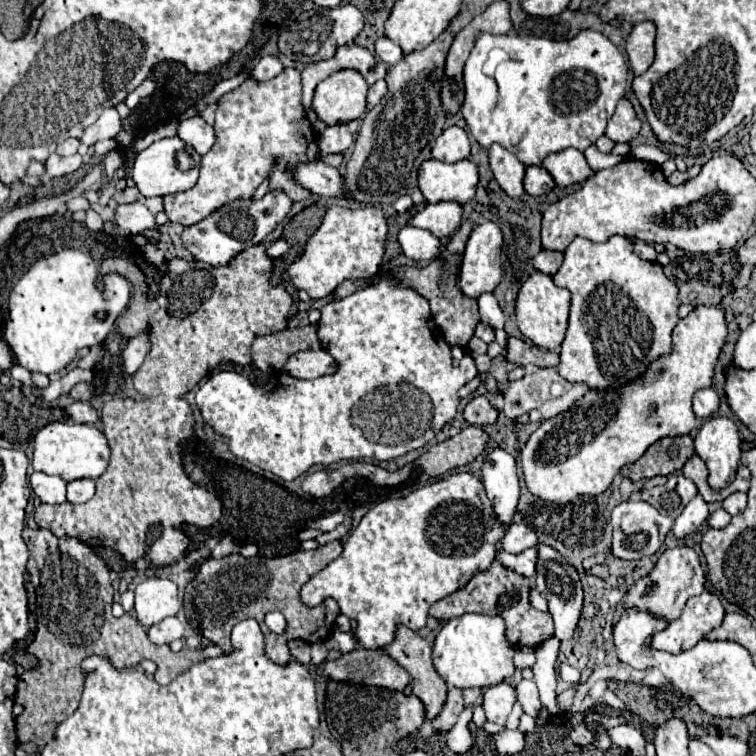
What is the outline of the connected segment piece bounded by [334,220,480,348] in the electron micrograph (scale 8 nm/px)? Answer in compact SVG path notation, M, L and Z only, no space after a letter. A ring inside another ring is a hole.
M466 220L460 230L452 236L452 240L448 242L448 246L442 250L442 254L430 262L428 266L424 268L414 268L414 266L398 266L398 268L392 268L390 272L384 272L384 274L376 274L372 278L366 278L366 280L344 280L336 290L334 290L334 298L340 300L356 290L362 290L364 286L370 286L382 278L394 278L400 286L406 286L406 288L414 288L418 294L422 294L428 304L430 304L430 312L432 312L432 318L434 322L440 326L446 342L450 346L460 346L460 348L466 348L468 346L468 340L474 336L474 330L476 330L476 324L480 322L480 314L478 314L478 304L476 300L468 298L462 294L460 286L458 286L458 270L460 270L460 262L462 262L462 254L464 254L464 246L466 246L466 240L472 232L472 222Z

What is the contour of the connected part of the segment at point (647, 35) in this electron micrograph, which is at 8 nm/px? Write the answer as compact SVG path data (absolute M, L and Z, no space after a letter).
M640 22L626 38L624 48L634 76L644 74L654 62L654 34L656 34L656 26L652 22Z

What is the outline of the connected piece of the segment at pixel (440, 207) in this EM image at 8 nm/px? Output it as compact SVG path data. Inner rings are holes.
M458 202L426 204L424 210L420 210L410 220L410 224L432 232L436 238L446 238L458 230L458 226L462 224L462 214L464 208Z

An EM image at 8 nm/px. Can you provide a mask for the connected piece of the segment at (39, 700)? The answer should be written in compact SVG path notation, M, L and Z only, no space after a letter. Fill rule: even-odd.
M26 528L28 540L36 536L36 544L28 544L32 550L32 560L36 564L36 574L32 582L36 584L36 636L26 648L38 658L38 666L26 670L18 678L16 702L24 706L24 712L16 718L18 742L34 742L40 750L54 738L56 726L64 722L80 704L80 694L84 686L84 674L80 664L84 658L100 654L112 660L112 664L122 668L134 668L142 660L152 660L158 666L156 682L168 684L184 670L188 670L194 660L196 664L206 658L222 656L222 650L214 644L200 648L196 652L180 650L172 652L168 646L158 646L150 642L142 624L132 616L114 618L112 616L112 596L114 588L110 584L110 570L104 560L100 560L90 546L76 538L54 538L48 530Z

